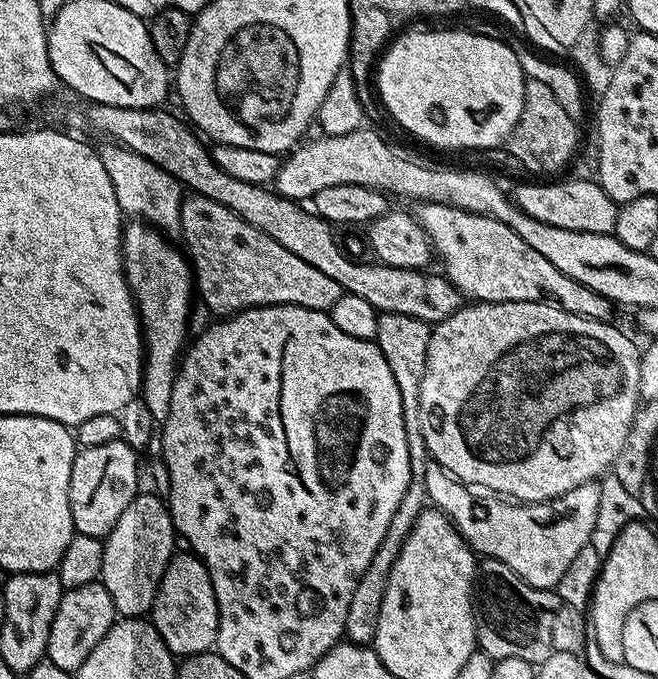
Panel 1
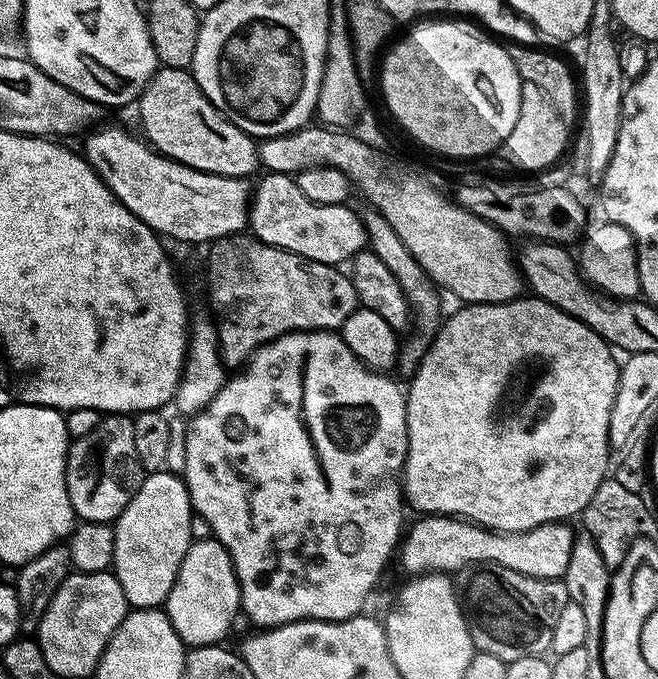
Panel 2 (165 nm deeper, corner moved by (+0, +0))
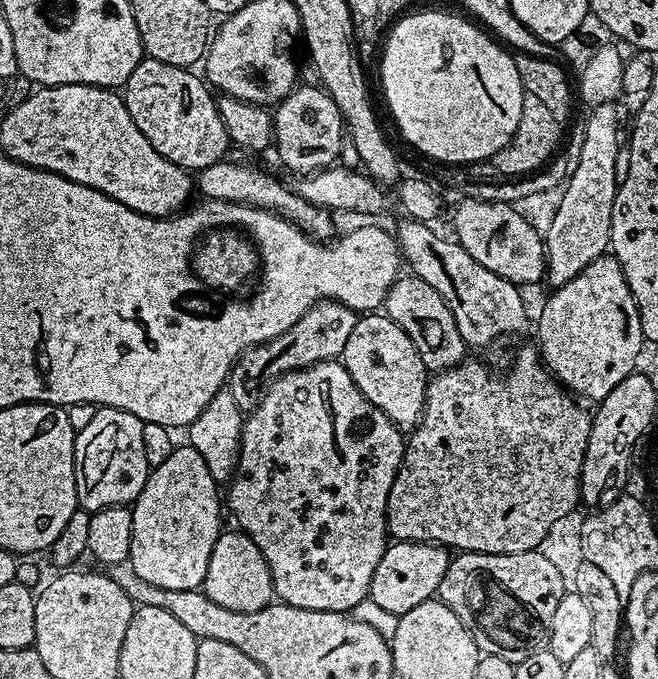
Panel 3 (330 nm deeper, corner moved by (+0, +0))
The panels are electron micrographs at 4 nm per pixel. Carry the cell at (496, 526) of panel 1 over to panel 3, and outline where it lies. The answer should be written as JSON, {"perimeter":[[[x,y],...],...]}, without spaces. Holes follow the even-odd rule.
{"perimeter":[[[420,540],[389,543],[374,569],[374,578],[370,578],[368,595],[390,614],[398,617],[406,614],[406,610],[414,610],[414,606],[433,599],[439,593],[442,574],[446,574],[449,559],[449,549],[439,544],[424,544]]]}

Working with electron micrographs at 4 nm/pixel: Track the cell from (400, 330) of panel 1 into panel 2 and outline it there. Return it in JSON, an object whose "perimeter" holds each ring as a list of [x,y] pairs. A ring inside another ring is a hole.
{"perimeter":[[[373,208],[363,209],[361,211],[361,220],[364,224],[364,229],[367,230],[369,249],[390,269],[394,278],[398,280],[398,284],[400,284],[400,288],[402,288],[409,305],[414,307],[414,328],[416,324],[417,333],[407,341],[403,341],[397,357],[399,370],[401,369],[405,374],[410,374],[415,371],[422,356],[427,352],[428,345],[430,345],[438,331],[442,318],[442,315],[440,316],[439,289],[437,285],[432,283],[432,279],[426,275],[424,268],[418,263],[414,256],[410,254],[410,250],[406,249],[405,243],[402,242],[398,234],[394,232],[394,228],[390,226],[380,212]]]}

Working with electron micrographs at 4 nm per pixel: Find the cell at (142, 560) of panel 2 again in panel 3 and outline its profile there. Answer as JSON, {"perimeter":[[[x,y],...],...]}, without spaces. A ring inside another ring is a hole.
{"perimeter":[[[176,446],[166,462],[149,471],[146,486],[142,486],[142,494],[138,494],[131,505],[134,534],[130,538],[128,563],[134,566],[134,574],[138,574],[142,582],[150,582],[150,586],[162,586],[162,590],[194,590],[203,585],[214,542],[222,531],[222,496],[216,490],[218,483],[210,476],[202,455],[189,446]]]}

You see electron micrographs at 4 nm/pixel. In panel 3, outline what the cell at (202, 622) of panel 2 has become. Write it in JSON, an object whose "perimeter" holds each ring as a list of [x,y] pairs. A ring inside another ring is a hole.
{"perimeter":[[[221,531],[214,542],[214,550],[210,554],[210,566],[206,566],[202,591],[210,598],[210,602],[226,606],[226,610],[257,612],[274,600],[270,566],[266,558],[262,558],[262,550],[258,550],[253,540],[244,531],[235,531]]]}

